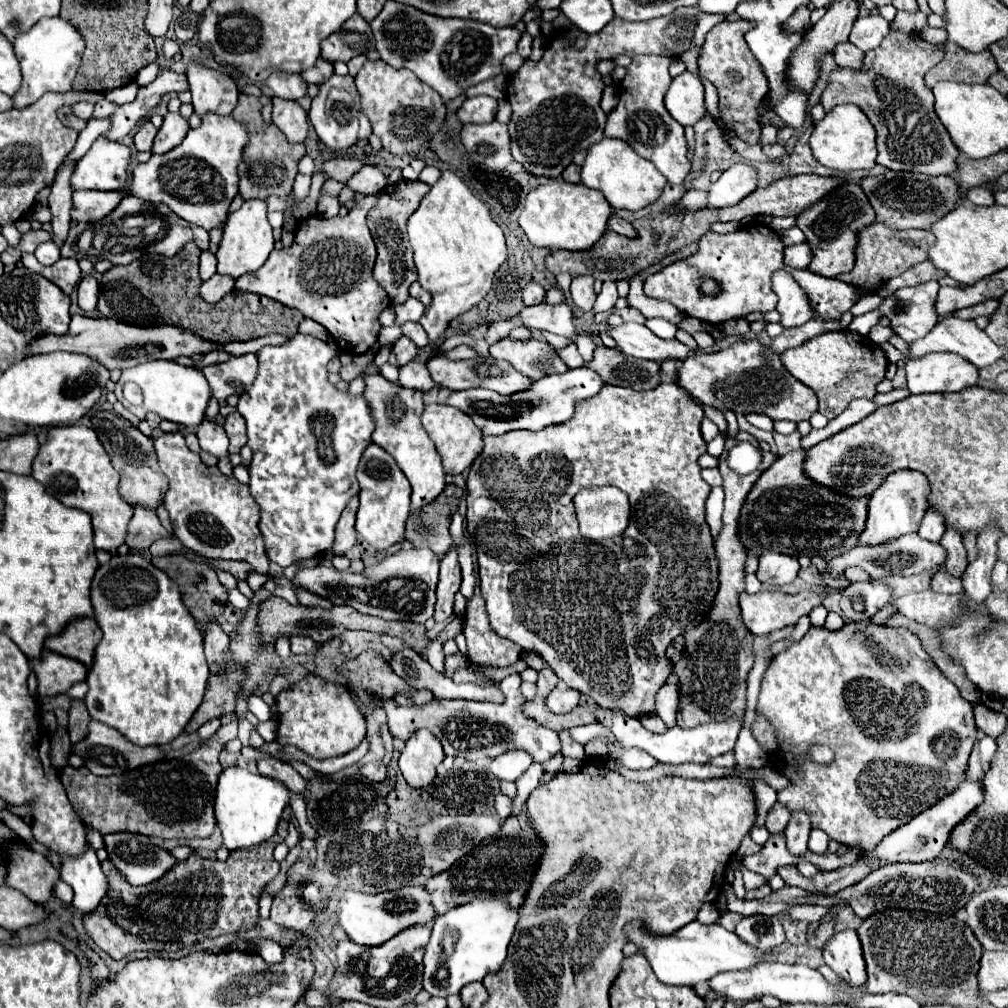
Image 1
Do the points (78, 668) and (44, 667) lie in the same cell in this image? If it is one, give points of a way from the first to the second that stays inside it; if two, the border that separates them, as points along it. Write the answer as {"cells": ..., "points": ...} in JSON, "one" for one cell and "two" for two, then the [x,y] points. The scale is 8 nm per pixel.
{"cells":"one","points":[[73,664]]}

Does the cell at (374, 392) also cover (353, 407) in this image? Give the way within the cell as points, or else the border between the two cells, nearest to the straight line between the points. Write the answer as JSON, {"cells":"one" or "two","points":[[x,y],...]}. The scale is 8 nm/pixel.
{"cells":"two","points":[[362,395],[365,397],[365,400],[368,401],[369,410],[372,412],[374,422],[372,443]]}

